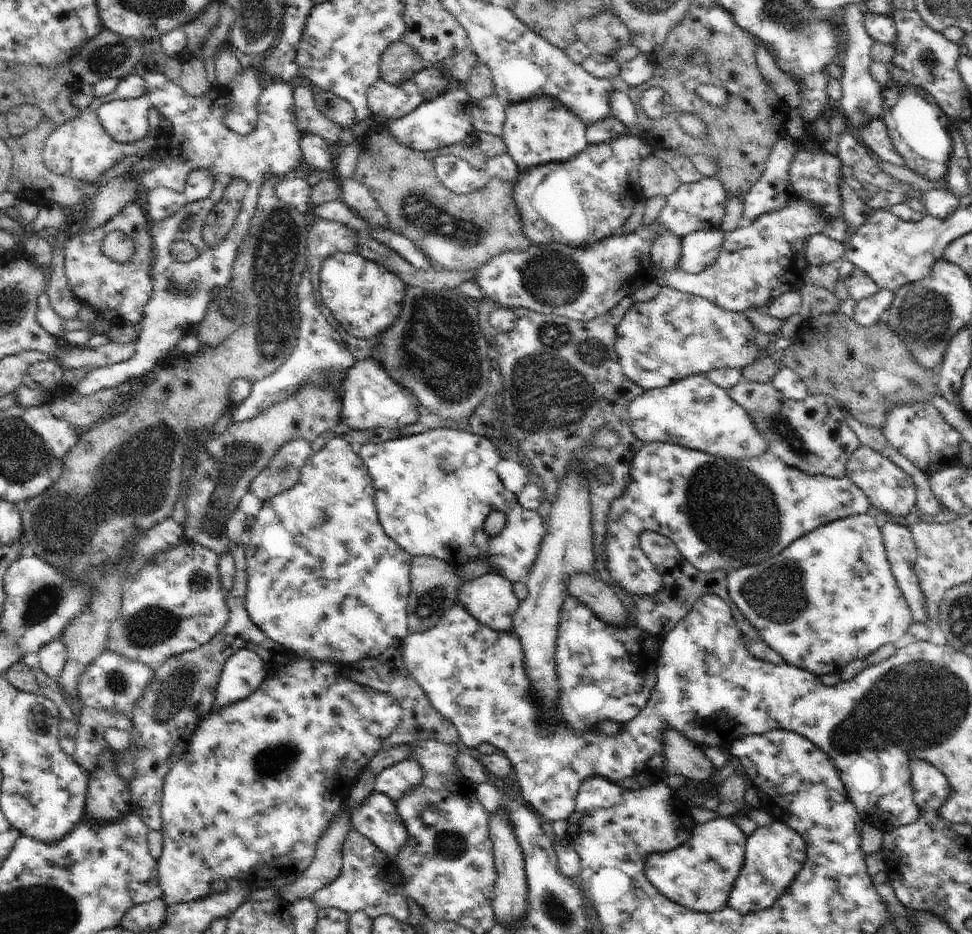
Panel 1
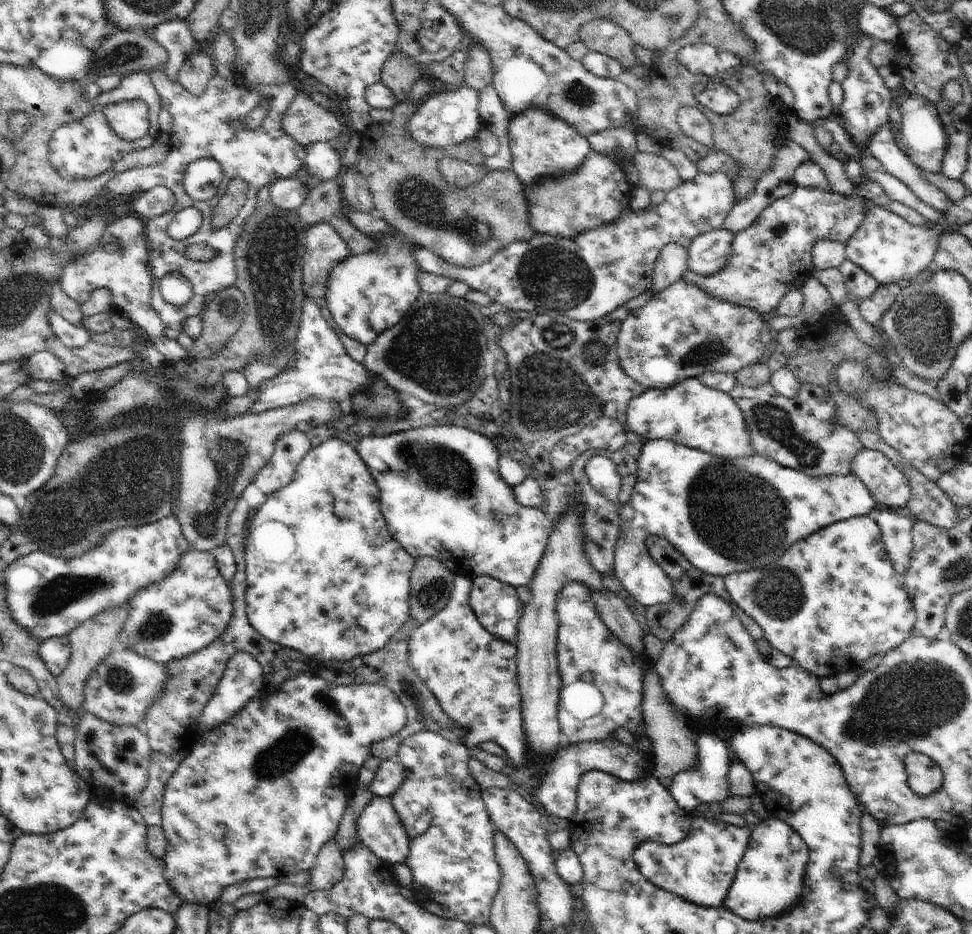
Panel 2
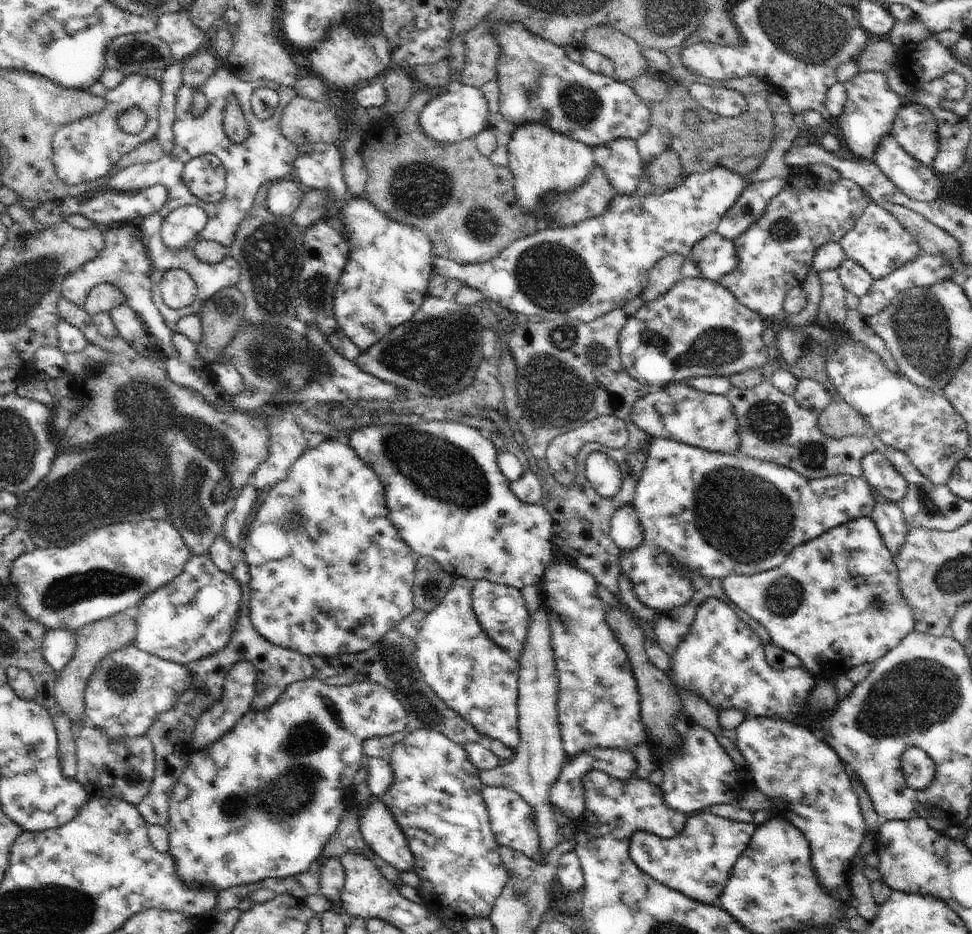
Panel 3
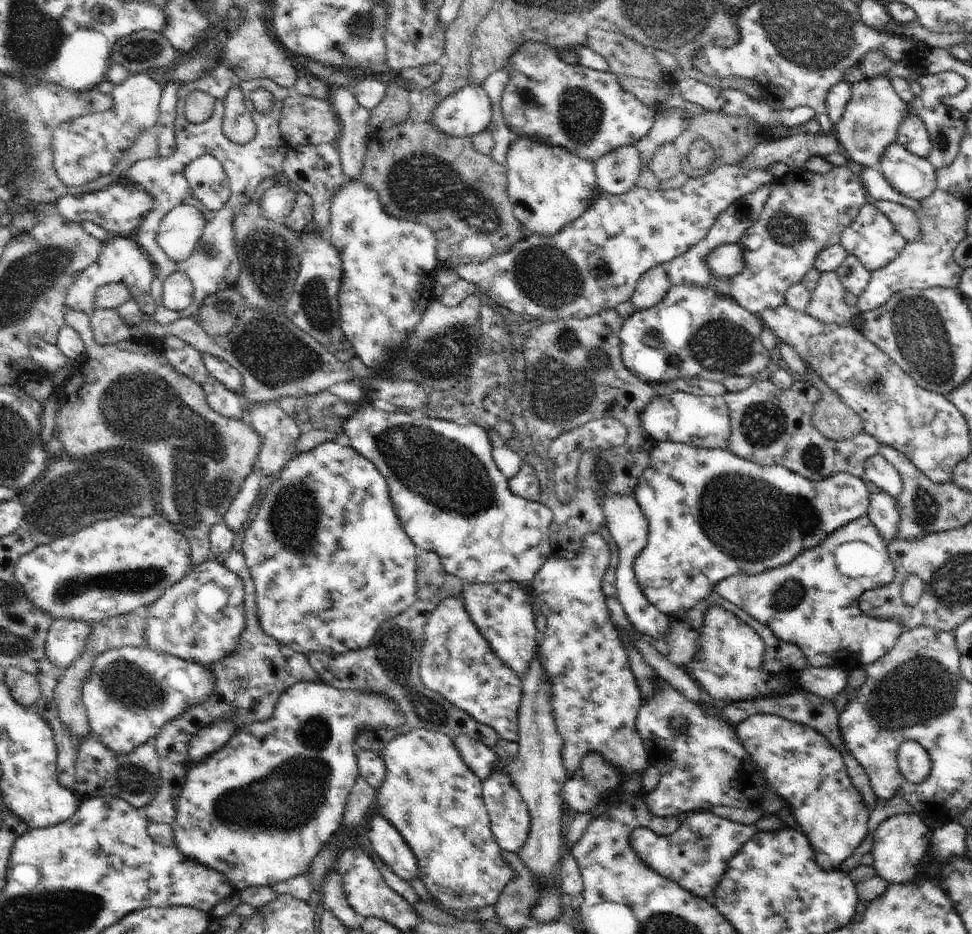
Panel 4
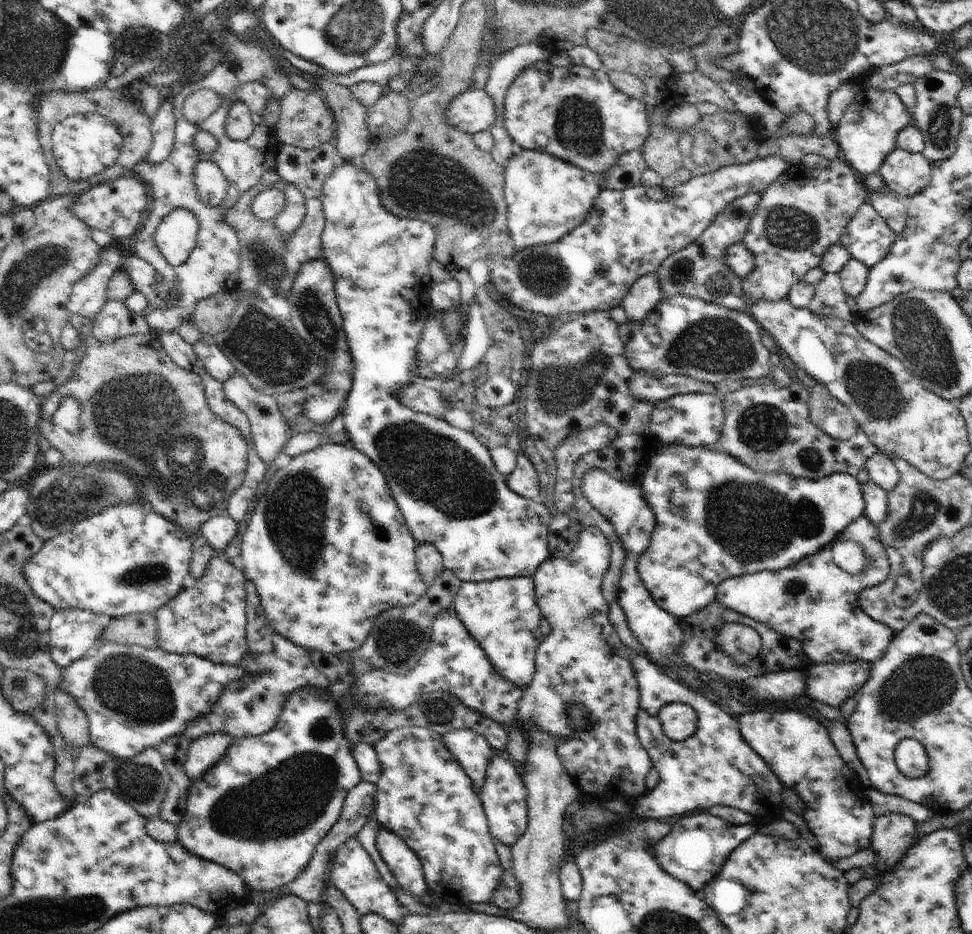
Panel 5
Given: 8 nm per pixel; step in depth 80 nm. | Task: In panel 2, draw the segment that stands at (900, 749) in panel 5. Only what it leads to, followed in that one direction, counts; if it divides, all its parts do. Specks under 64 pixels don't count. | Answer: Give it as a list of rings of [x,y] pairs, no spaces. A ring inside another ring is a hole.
[[[908,752],[904,758],[908,787],[918,796],[929,796],[942,786],[942,770],[932,758],[920,752]]]

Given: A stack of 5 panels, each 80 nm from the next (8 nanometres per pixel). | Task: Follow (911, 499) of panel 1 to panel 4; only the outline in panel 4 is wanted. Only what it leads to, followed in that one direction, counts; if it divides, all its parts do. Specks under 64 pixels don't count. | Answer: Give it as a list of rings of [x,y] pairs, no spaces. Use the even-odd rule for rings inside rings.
[[[879,452],[868,458],[864,468],[863,479],[874,482],[880,490],[892,498],[896,499],[903,491],[903,480],[899,470]]]

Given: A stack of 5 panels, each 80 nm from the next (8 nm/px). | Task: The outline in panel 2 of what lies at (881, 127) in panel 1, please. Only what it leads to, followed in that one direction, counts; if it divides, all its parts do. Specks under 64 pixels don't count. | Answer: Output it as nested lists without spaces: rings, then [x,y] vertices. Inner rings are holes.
[[[888,125],[882,126],[876,134],[872,134],[865,149],[866,154],[880,161],[882,171],[898,178],[900,182],[904,182],[904,186],[908,186],[908,190],[918,200],[940,212],[946,213],[951,209],[952,200],[942,190],[930,184],[924,178],[924,171],[910,162],[910,158],[900,150],[894,141]]]

